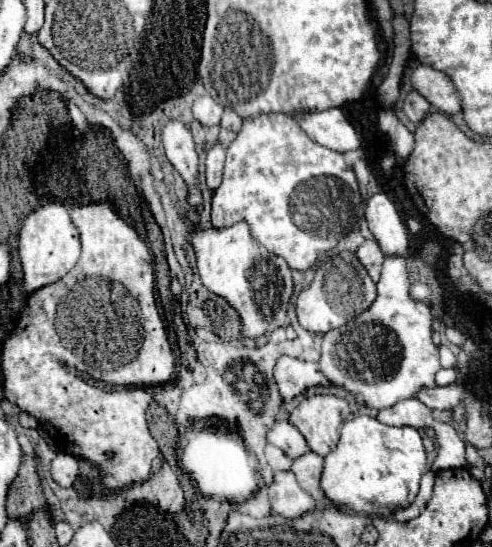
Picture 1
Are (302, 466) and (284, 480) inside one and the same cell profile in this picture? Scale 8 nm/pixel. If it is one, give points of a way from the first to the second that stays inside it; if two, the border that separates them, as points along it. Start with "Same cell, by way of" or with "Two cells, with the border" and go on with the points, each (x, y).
Two cells, with the border (291, 470), (295, 474), (295, 477), (297, 478), (299, 485), (307, 493), (309, 493), (309, 495), (311, 495), (313, 499), (316, 499), (318, 502)

